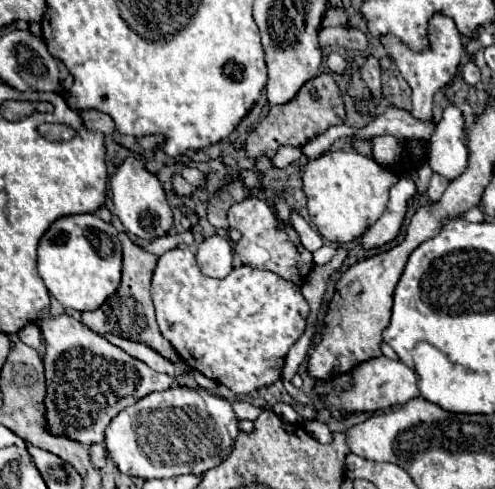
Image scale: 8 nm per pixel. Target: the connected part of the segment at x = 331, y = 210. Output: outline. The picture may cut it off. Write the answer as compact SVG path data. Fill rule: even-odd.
M335 151L307 163L303 185L309 199L309 217L327 241L351 243L359 239L383 213L389 203L389 189L397 183L397 175L373 159L355 151Z

